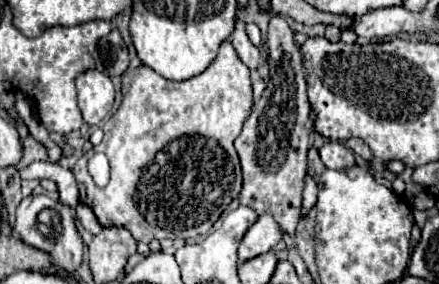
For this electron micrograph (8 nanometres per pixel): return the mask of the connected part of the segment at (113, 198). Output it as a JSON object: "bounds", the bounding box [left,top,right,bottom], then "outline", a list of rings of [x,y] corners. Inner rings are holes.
{"bounds":[74,41,252,243],"outline":[[[224,41],[220,45],[220,51],[216,55],[216,59],[206,67],[204,73],[192,77],[192,79],[186,79],[186,81],[168,81],[164,77],[160,77],[156,71],[152,71],[150,67],[146,65],[140,65],[136,69],[132,69],[132,73],[124,73],[122,75],[122,93],[124,93],[124,99],[122,99],[122,105],[120,109],[104,123],[102,131],[104,131],[104,139],[98,147],[92,147],[92,151],[84,153],[76,165],[74,165],[74,173],[76,173],[76,181],[78,181],[78,187],[80,187],[80,203],[90,207],[98,219],[98,223],[102,227],[124,227],[132,233],[132,237],[136,241],[142,241],[142,243],[150,243],[152,239],[190,239],[190,237],[198,237],[198,235],[204,235],[220,217],[220,213],[228,207],[228,203],[238,197],[240,189],[242,189],[242,171],[240,171],[240,161],[238,161],[238,153],[234,149],[234,139],[238,137],[238,133],[242,131],[242,125],[246,121],[246,117],[250,115],[250,109],[252,109],[252,83],[250,83],[250,71],[248,67],[240,61],[236,49],[232,47],[230,41]],[[96,151],[102,151],[108,161],[110,161],[110,183],[104,187],[104,189],[98,189],[86,169],[86,163],[88,159],[96,153]]]}

